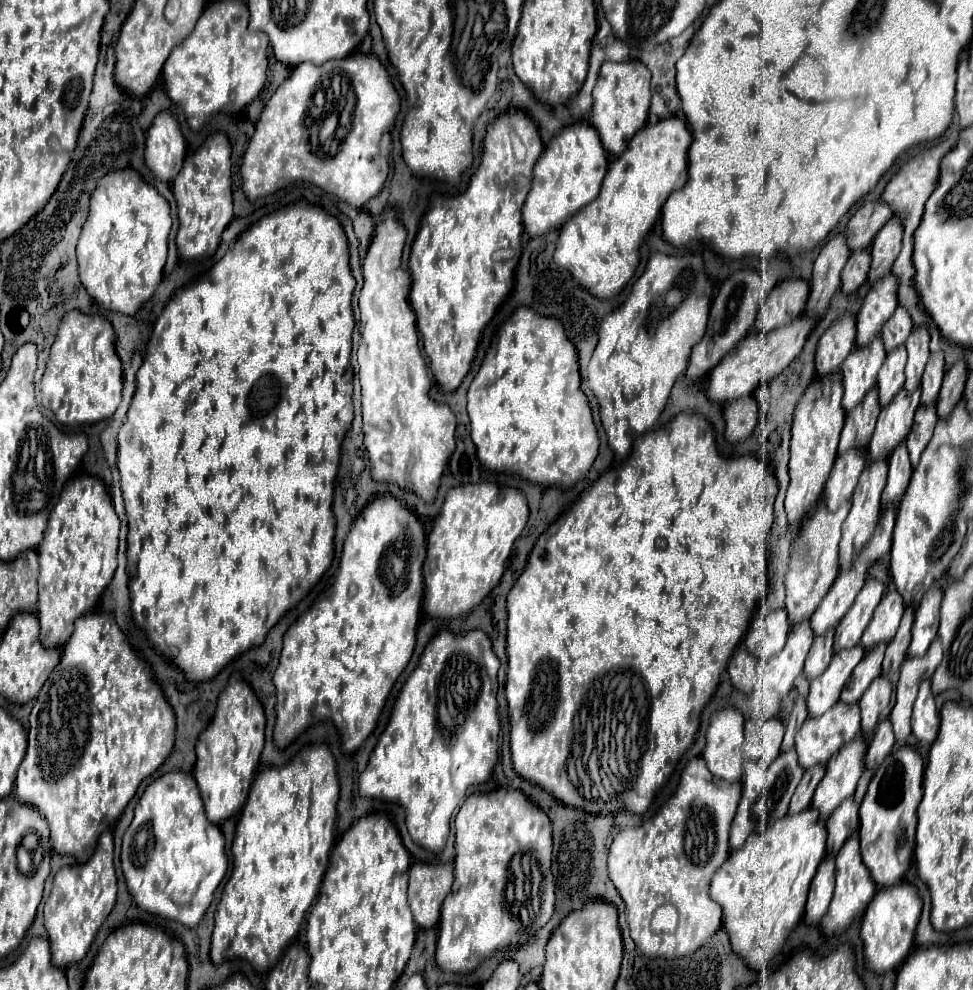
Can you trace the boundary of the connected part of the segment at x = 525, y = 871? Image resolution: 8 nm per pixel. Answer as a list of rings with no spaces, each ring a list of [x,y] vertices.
[[[496,789],[490,793],[472,793],[462,803],[456,815],[454,885],[442,905],[440,933],[436,947],[436,961],[444,971],[454,973],[472,971],[496,949],[526,943],[536,929],[544,927],[550,921],[554,913],[554,883],[550,871],[550,855],[552,855],[550,819],[520,791]]]

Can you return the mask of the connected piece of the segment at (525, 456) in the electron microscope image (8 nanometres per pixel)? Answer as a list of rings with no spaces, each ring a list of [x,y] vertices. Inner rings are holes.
[[[516,309],[512,313],[512,319],[502,325],[496,333],[496,337],[492,339],[488,351],[486,351],[486,357],[480,365],[480,371],[476,373],[474,381],[470,383],[470,389],[468,389],[468,417],[470,417],[470,425],[472,425],[472,441],[476,445],[476,455],[480,459],[480,463],[486,467],[486,469],[492,469],[492,471],[514,471],[514,473],[520,473],[524,479],[532,481],[532,483],[538,483],[538,485],[560,485],[560,487],[572,487],[578,479],[582,479],[588,469],[592,467],[596,455],[598,455],[598,433],[596,433],[596,425],[594,425],[594,419],[592,419],[592,409],[590,409],[590,403],[588,403],[588,397],[584,395],[584,391],[580,389],[580,371],[578,371],[578,355],[576,355],[576,347],[572,347],[572,343],[566,339],[564,335],[564,327],[560,327],[560,323],[556,323],[556,319],[552,317],[544,317],[544,315],[538,315],[536,311],[532,309]]]

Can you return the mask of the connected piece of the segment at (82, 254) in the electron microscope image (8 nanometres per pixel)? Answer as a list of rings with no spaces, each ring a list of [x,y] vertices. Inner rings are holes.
[[[128,167],[106,173],[90,195],[88,219],[76,247],[80,281],[90,297],[110,311],[136,313],[162,281],[170,229],[168,201],[138,171]]]

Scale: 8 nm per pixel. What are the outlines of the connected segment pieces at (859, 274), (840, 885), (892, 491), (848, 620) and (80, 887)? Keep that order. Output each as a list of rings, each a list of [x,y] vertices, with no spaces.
[[[860,249],[854,251],[848,257],[846,267],[842,269],[842,291],[844,293],[854,293],[866,279],[868,279],[868,271],[870,271],[870,249]]]
[[[854,833],[852,837],[848,837],[844,847],[836,855],[836,891],[834,891],[832,903],[828,907],[828,913],[822,919],[822,931],[826,935],[844,931],[854,921],[854,917],[858,917],[866,909],[866,905],[872,901],[874,893],[876,893],[876,885],[872,883],[872,877],[868,875],[868,869],[864,867],[862,859],[860,859],[858,835]]]
[[[900,443],[900,447],[896,447],[896,451],[892,453],[892,459],[888,459],[888,463],[890,463],[890,469],[888,469],[886,487],[882,491],[882,503],[884,505],[892,503],[894,507],[898,507],[898,501],[904,495],[910,475],[912,475],[912,465],[908,459],[906,443]]]
[[[868,579],[864,583],[860,595],[856,597],[854,607],[844,615],[844,619],[836,627],[834,651],[854,647],[860,643],[860,637],[862,637],[864,629],[868,627],[872,613],[874,613],[876,605],[880,603],[882,595],[886,593],[886,589],[888,589],[888,583],[884,583],[882,579]]]
[[[106,829],[100,835],[98,849],[88,863],[62,867],[56,873],[50,897],[44,905],[44,923],[50,945],[54,949],[52,963],[56,963],[56,967],[64,969],[80,961],[88,953],[100,925],[106,921],[108,913],[112,911],[116,901],[116,883],[118,883],[112,859],[114,859],[114,841],[112,841],[112,831]]]

